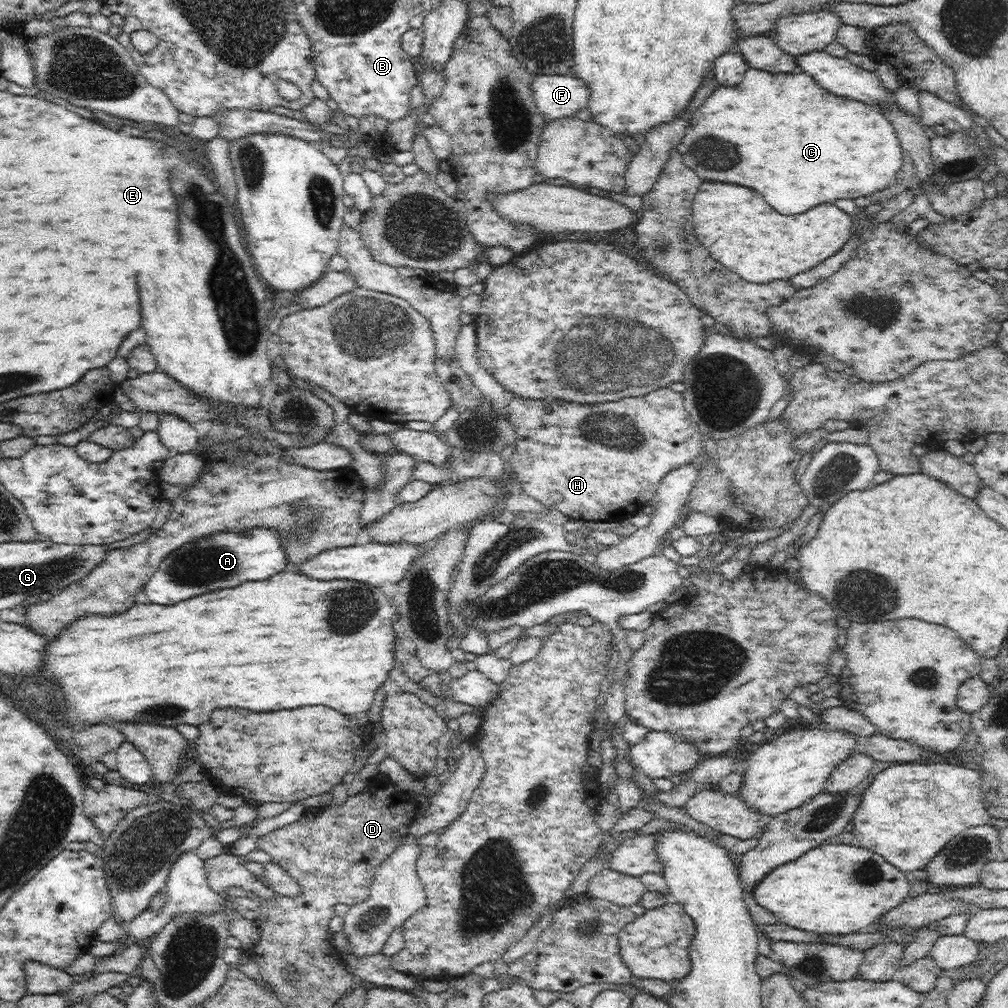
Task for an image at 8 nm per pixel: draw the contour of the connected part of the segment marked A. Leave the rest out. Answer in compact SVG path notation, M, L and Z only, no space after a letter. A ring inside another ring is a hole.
M252 528L246 534L216 532L206 538L196 538L168 554L143 590L154 604L176 604L210 590L238 586L246 580L266 580L290 568L279 541L279 532L275 530Z

